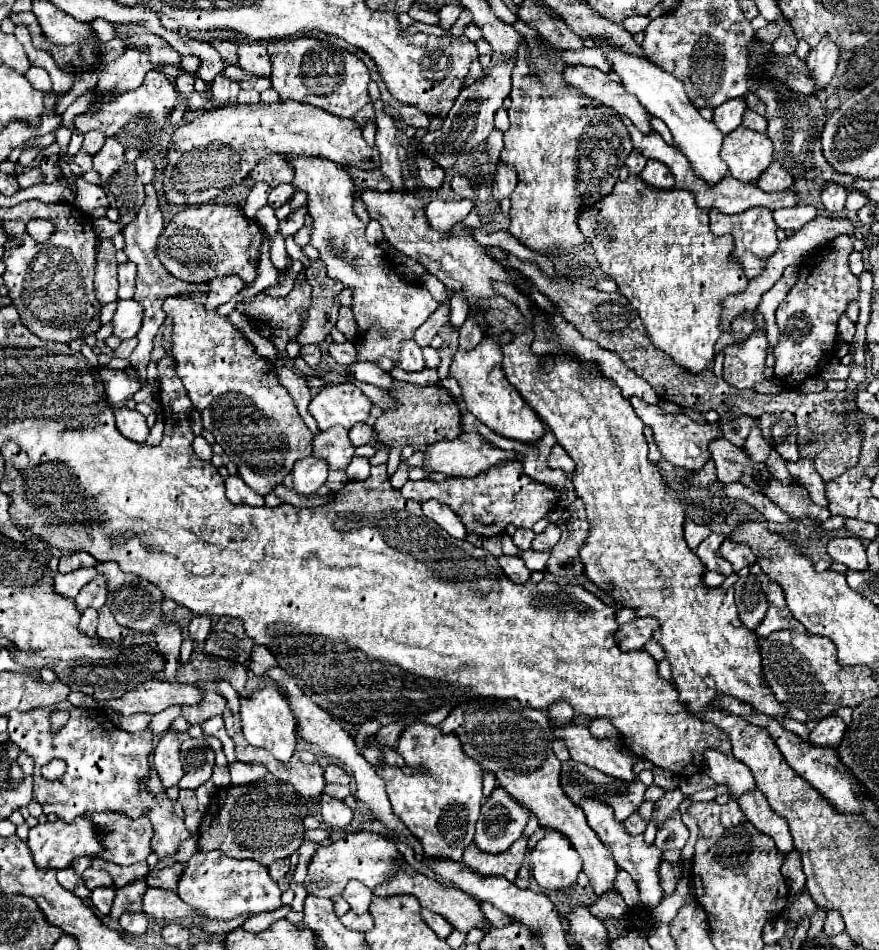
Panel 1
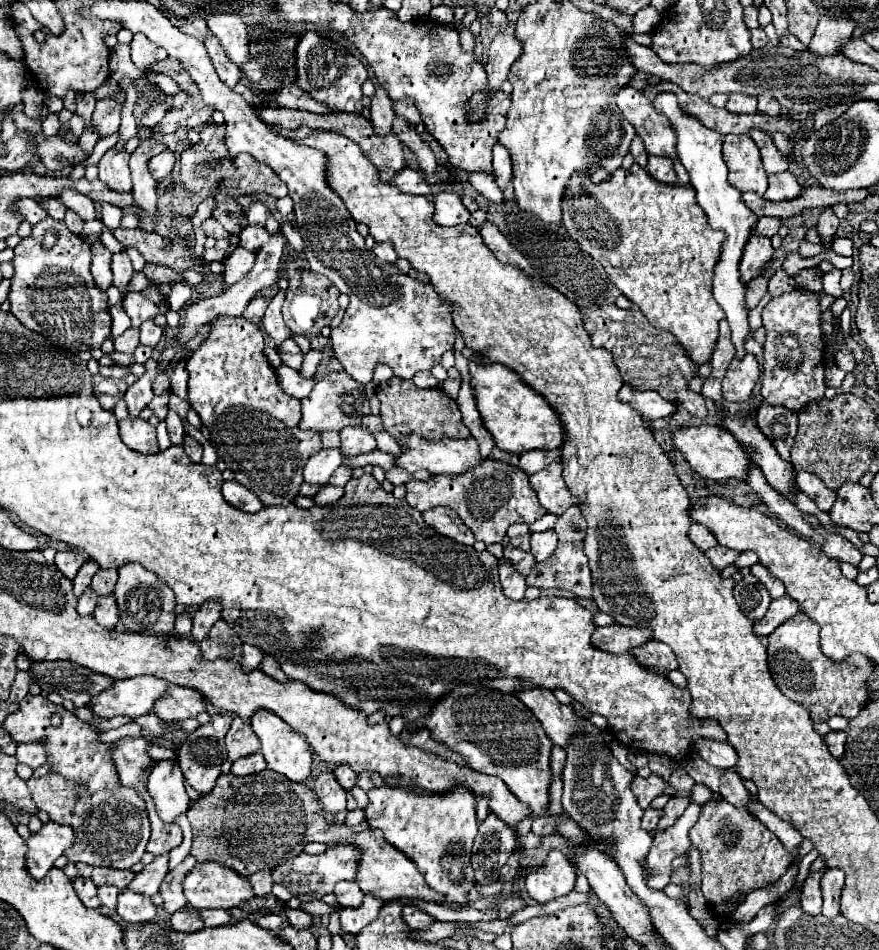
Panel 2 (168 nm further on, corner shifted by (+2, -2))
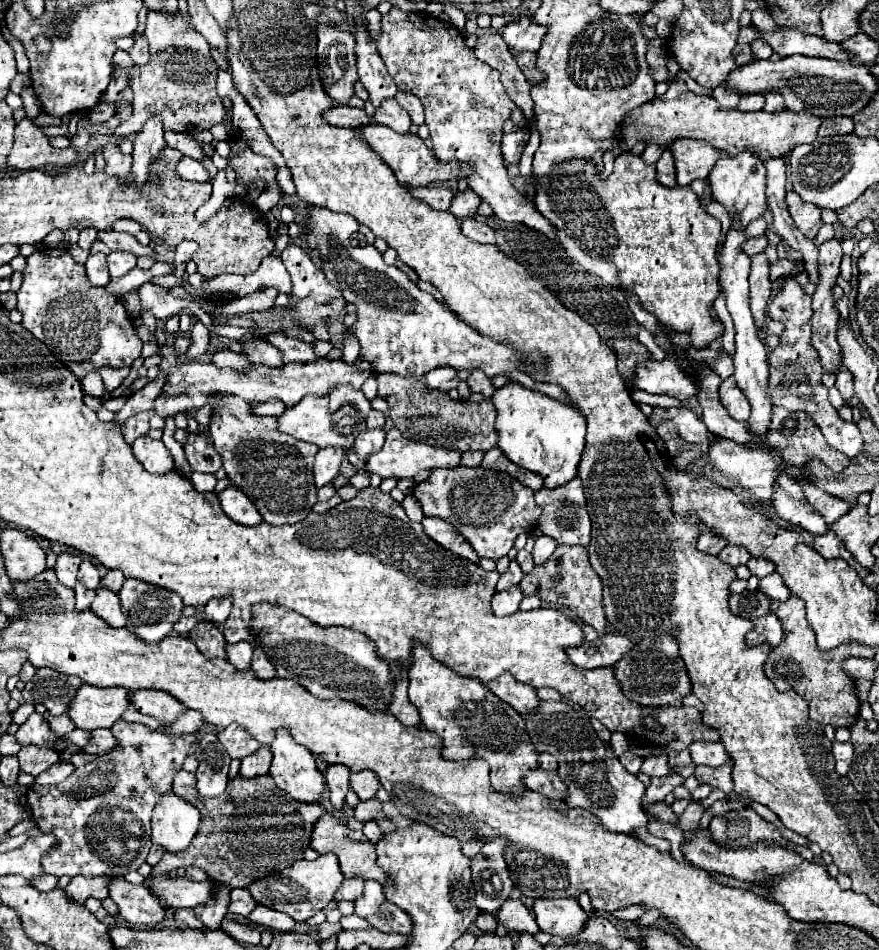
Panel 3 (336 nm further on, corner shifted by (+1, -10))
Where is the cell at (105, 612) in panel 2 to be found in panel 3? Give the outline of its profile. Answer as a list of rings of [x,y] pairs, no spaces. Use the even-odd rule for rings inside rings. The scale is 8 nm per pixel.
[[[102,585],[96,589],[96,599],[92,601],[90,609],[98,617],[102,617],[104,621],[108,621],[112,627],[124,627],[126,625],[126,619],[124,619],[118,595],[112,593],[110,589],[102,587]]]

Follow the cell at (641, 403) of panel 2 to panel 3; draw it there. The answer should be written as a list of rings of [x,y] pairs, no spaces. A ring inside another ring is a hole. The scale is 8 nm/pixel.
[[[668,409],[668,417],[678,425],[680,437],[688,443],[714,443],[718,437],[706,429],[706,425],[690,409]]]

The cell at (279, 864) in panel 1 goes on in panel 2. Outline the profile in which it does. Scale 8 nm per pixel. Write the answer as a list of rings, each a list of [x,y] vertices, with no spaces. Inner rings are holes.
[[[261,869],[257,873],[253,873],[249,877],[253,889],[255,889],[255,895],[271,895],[271,889],[273,889],[273,869]]]

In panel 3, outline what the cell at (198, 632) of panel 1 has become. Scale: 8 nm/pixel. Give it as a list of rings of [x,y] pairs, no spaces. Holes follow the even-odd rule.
[[[226,595],[226,597],[220,597],[220,599],[208,601],[208,605],[204,607],[204,613],[206,613],[206,619],[210,623],[216,623],[216,627],[220,627],[228,619],[230,609],[232,609],[232,599]]]

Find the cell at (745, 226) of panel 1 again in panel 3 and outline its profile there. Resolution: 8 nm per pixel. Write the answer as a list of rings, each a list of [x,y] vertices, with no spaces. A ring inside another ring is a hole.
[[[758,253],[752,257],[750,267],[750,311],[758,329],[766,325],[766,307],[772,293],[772,283],[768,279],[768,257]]]

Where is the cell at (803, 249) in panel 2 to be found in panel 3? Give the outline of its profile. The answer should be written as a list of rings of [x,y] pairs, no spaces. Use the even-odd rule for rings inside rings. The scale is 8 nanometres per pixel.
[[[788,191],[786,195],[786,205],[788,205],[788,211],[796,223],[796,227],[808,237],[814,241],[818,229],[822,227],[822,217],[820,217],[820,209],[804,203],[794,191]]]

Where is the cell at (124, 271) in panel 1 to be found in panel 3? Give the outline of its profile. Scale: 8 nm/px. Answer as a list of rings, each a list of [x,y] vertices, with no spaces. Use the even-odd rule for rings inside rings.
[[[112,251],[108,255],[108,269],[110,269],[112,279],[126,275],[134,267],[136,267],[136,257],[126,251]]]

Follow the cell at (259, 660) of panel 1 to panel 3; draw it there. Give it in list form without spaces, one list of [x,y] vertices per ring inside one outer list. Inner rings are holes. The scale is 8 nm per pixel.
[[[248,641],[240,643],[226,643],[226,659],[240,671],[250,669],[252,661],[252,645]]]

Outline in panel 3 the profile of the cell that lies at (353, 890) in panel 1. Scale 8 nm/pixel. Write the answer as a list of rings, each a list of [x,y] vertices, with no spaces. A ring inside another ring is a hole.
[[[346,877],[344,881],[342,881],[342,885],[338,887],[338,891],[336,891],[336,901],[356,901],[358,897],[360,897],[360,893],[362,893],[362,889],[364,889],[364,881],[362,881],[362,877]]]

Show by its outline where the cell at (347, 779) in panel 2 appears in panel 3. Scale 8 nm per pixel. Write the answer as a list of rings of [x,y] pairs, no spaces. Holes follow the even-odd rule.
[[[360,771],[360,773],[352,773],[350,775],[350,787],[356,791],[356,795],[362,801],[366,801],[366,799],[372,799],[382,785],[380,785],[376,773],[372,773],[372,771]]]

